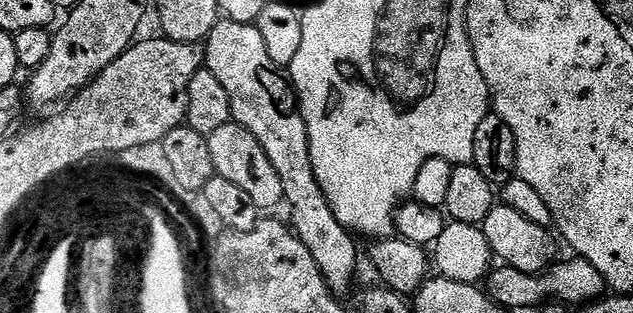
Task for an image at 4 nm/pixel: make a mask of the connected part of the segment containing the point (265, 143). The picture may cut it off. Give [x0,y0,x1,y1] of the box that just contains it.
[203,18,358,296]

